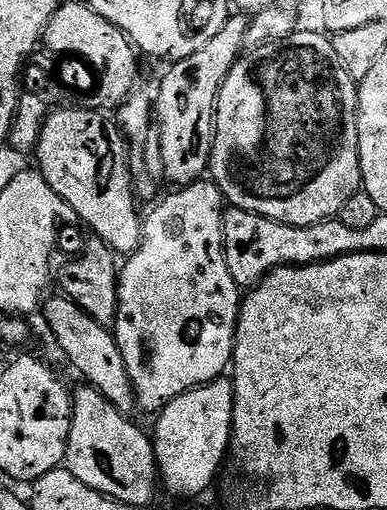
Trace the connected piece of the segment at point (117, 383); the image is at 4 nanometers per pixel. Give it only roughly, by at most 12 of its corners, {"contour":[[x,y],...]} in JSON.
{"contour":[[69,297],[40,309],[71,367],[122,413],[134,384],[113,332]]}

